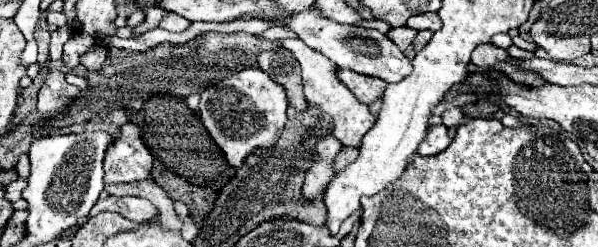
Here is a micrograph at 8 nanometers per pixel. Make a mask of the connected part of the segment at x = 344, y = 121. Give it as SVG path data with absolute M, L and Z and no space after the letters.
M299 37L293 39L281 39L281 47L289 49L297 61L301 63L301 71L303 71L303 87L305 87L305 97L309 101L309 105L319 107L323 113L333 117L333 135L347 147L359 147L361 137L371 129L371 125L375 123L375 117L369 113L369 107L365 103L361 103L359 99L353 97L353 93L347 89L347 85L343 85L343 81L339 81L339 77L335 77L335 65L331 65L331 61L327 61L321 53L315 53L309 45L305 45Z

